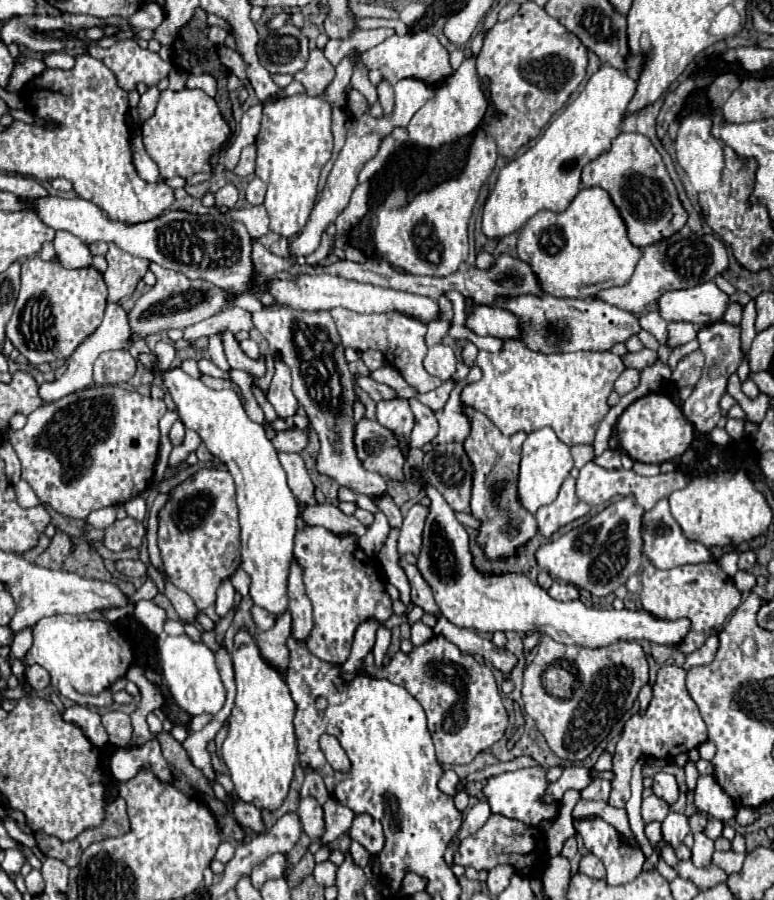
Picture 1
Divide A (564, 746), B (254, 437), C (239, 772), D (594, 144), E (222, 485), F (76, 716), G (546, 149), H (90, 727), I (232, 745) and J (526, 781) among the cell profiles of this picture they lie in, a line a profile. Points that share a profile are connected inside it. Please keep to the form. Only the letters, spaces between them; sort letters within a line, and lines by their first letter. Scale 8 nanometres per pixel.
A
B
C I
D G
E
F H
J

